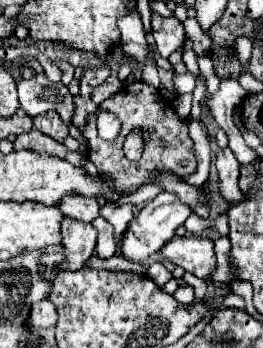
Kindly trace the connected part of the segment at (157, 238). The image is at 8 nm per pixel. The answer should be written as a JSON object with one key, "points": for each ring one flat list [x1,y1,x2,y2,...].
{"points":[[160,193,156,199,152,199,150,203,146,203,140,209,140,213,130,221,128,229,124,231,124,235,120,239,122,257,132,263,144,263,150,255,154,255,158,249,162,249,162,245,166,241,170,241,174,237,176,227,182,225,188,215,190,215,190,207,182,205,178,201,178,197,174,197,170,193]]}

